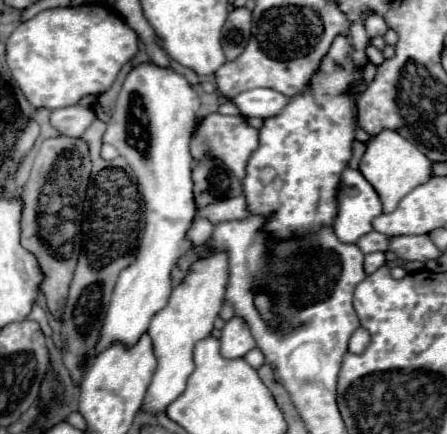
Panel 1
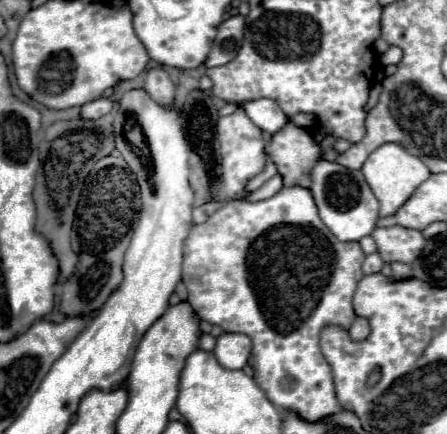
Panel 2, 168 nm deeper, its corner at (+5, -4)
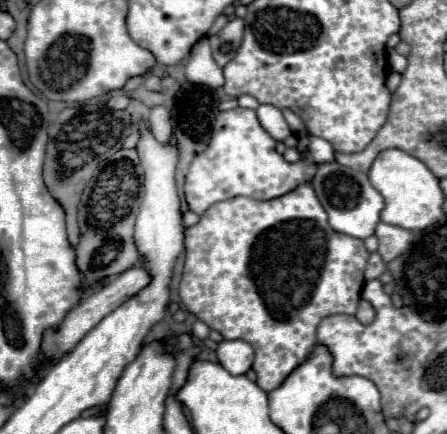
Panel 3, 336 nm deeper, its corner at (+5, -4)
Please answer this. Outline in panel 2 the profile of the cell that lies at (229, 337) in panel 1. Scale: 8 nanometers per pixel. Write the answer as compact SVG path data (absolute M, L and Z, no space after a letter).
M223 333L217 337L217 347L213 353L225 369L243 369L251 353L251 339L241 333Z

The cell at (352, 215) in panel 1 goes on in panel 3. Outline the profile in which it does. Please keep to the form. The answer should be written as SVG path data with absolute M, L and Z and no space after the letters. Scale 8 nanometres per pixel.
M319 163L317 175L313 175L313 189L317 199L321 201L323 209L329 215L329 225L333 231L365 239L373 235L375 225L379 223L379 213L383 209L383 197L381 193L369 183L367 173L353 171L351 167L343 167L339 163Z

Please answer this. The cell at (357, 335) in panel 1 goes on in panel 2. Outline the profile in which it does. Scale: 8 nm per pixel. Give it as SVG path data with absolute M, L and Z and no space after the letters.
M357 317L353 321L353 325L349 327L349 335L353 335L353 339L357 339L357 341L367 339L367 335L369 335L369 323L367 323L367 319L365 317Z

